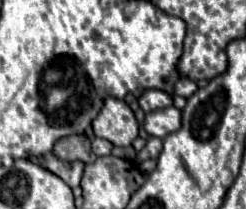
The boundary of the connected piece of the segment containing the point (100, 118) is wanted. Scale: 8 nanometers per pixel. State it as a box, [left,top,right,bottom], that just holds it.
[93,96,139,146]

